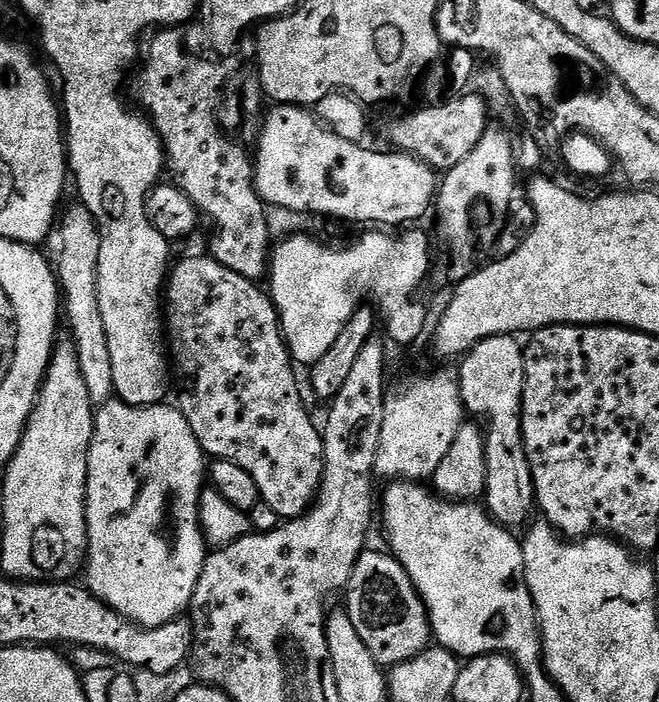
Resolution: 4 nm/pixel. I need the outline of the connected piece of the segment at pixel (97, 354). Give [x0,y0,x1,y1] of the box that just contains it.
[46,202,114,406]

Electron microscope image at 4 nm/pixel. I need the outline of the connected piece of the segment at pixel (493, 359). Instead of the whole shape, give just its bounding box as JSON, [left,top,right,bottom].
[458,334,536,526]

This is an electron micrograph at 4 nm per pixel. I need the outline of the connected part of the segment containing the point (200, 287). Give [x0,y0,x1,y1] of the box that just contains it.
[162,255,324,518]

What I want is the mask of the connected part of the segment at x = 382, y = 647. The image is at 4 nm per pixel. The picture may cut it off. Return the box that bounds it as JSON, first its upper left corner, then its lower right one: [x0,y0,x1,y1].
[346,550,430,670]

